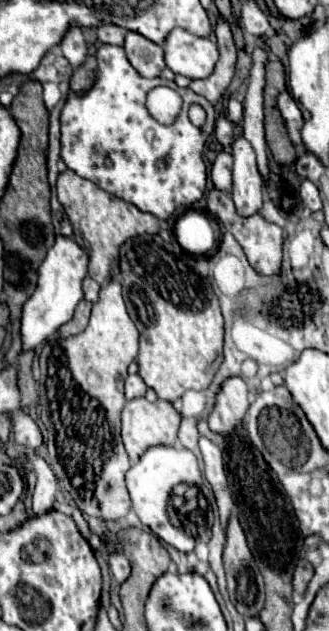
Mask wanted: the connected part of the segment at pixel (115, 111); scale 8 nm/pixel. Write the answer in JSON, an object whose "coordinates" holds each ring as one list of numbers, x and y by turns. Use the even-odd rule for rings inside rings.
{"coordinates":[[103,44,103,46,97,50,97,76,95,76,93,88,91,88,89,92,85,92,83,96,79,96,77,92,69,90,67,102,65,102,65,106,63,106,63,112,61,112,61,158,63,158,63,162,67,164,67,168,71,168,71,170,77,172,79,176,91,180,95,186,99,186,99,188,105,190,107,194,117,196,117,198,121,198,121,200,125,200,125,202,131,202,131,204,135,204,139,210,149,212,149,214,153,214,153,216,159,218,159,220,167,220,167,218,175,212,175,208,179,208,179,206,189,206,189,204,193,204,193,202,197,202,197,200,203,198,205,182,207,182,207,168,205,168,205,162,203,162,203,148,205,148,207,136,213,132,215,118,217,118,217,116,215,116,213,104,211,104,209,100,203,100,203,96,191,92,189,88,179,88,175,82,169,82,169,80,165,80,165,78,161,78,161,76,159,76,159,78,145,78,145,76,141,76,141,74,129,64,123,46,109,46,109,44],[165,84,169,84,169,88,177,90,177,92,181,94,181,98,183,98,183,108,181,108,179,116,175,118,175,122,169,124,169,126,167,126,167,124,159,124,159,122,149,114,149,110,147,110,147,106,145,106,145,98,147,98,149,90,153,90,155,86,165,86],[193,102,201,104,201,106,205,108,205,112,207,112,207,122,205,122,201,128,195,128,195,126,189,122,189,118,187,118,187,110,189,110,189,106,191,106]]}

